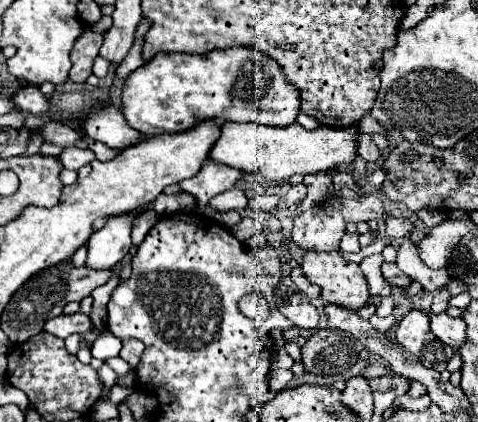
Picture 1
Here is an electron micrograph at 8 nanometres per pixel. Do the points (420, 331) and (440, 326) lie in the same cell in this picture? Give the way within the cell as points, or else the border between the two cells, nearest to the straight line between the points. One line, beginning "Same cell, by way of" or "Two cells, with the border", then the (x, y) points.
Two cells, with the border (429, 315), (430, 331), (440, 341), (453, 348)

